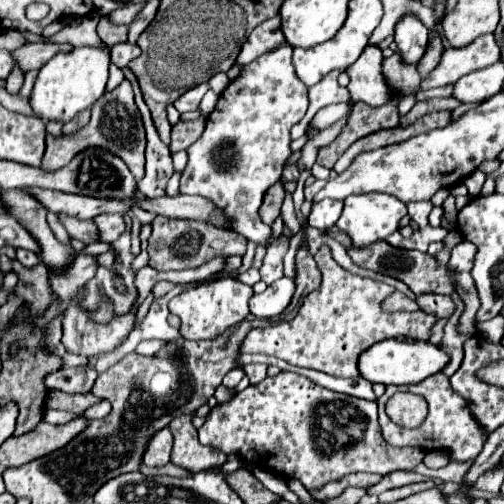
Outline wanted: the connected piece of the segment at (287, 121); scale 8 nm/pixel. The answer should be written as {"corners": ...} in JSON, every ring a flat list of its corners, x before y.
{"corners":[[280,46,272,52,262,54,254,62,250,62,242,76,232,80,230,86,222,92,214,112,206,120,204,134,188,148,188,166,182,172,180,194,196,194,208,198,216,208,230,218,230,228,252,240,256,244,264,244,270,238,270,226,262,224,258,218,258,208,266,190,282,178,282,168,290,158,290,128,302,120,308,108,308,88,296,78,292,68,292,48]]}

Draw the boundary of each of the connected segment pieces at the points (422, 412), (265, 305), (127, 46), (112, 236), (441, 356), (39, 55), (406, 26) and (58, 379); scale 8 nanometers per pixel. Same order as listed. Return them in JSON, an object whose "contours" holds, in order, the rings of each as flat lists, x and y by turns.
{"contours":[[[398,392,388,400,386,414,398,426,416,428,424,422,424,418,428,414,428,406,422,396,416,396,410,392]],[[280,278,274,284,270,284,262,294,254,294,250,298,250,314,258,318,272,318,286,310,290,304,290,298,294,294,294,280,292,278]],[[124,42,124,44,116,44,110,48,110,56,112,56,112,64,118,68,126,68,128,62,132,62,134,58,138,58,140,48,136,44]],[[100,214,94,218,98,226,98,242,112,244,124,232,124,218,122,214]],[[390,338,374,344,360,356,360,374,370,382,380,382,384,386,390,384,418,384,424,378,438,374,446,364,450,356,430,342,418,342,418,340,406,340,406,338]],[[34,42,34,44,26,44,18,50,12,50,10,56,12,60,18,64,18,68,22,72,28,72,32,68,42,68,54,54,58,52,70,52,72,46,70,44,52,44,52,42]],[[404,14,394,28,394,42,404,62,418,62,426,52,428,28,414,14]],[[92,366,62,368,62,370,46,376,46,386,50,390,56,388,62,392,70,392,70,394,86,394,92,390,96,376,98,376,98,372]]]}

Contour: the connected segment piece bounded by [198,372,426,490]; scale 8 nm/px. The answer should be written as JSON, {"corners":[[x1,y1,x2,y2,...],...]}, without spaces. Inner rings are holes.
{"corners":[[280,372,274,378,264,378,256,386,236,392,230,402,216,406,208,414,204,426,198,428,198,436,206,446,214,446,226,454,240,454,248,462,260,462,272,468,278,476,298,478,308,490,320,488,350,472,374,472,386,476,394,470,412,470,426,454,422,448,394,448,382,438,376,402,326,390,294,372]]}

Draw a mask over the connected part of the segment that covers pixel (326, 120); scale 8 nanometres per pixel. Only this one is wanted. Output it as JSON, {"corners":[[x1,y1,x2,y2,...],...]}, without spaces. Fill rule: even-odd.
{"corners":[[339,103,320,109,310,122,310,129,323,130,338,121,348,112,348,103]]}

